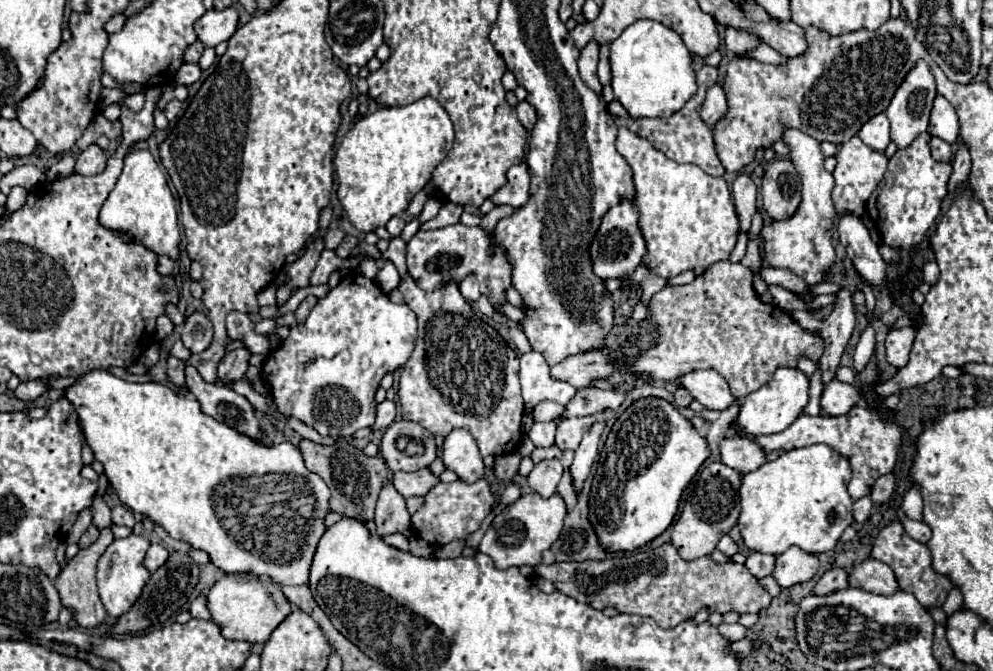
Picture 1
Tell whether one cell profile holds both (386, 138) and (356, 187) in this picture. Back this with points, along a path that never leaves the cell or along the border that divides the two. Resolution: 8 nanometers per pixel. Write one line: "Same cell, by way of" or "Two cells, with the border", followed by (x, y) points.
Same cell, by way of (395, 155), (373, 183)

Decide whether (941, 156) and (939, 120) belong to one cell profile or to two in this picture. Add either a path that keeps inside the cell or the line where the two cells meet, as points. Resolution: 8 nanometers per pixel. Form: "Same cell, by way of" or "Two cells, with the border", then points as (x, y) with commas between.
Two cells, with the border (931, 137), (939, 138), (940, 140), (944, 140), (944, 142), (947, 142), (948, 144), (952, 145)

